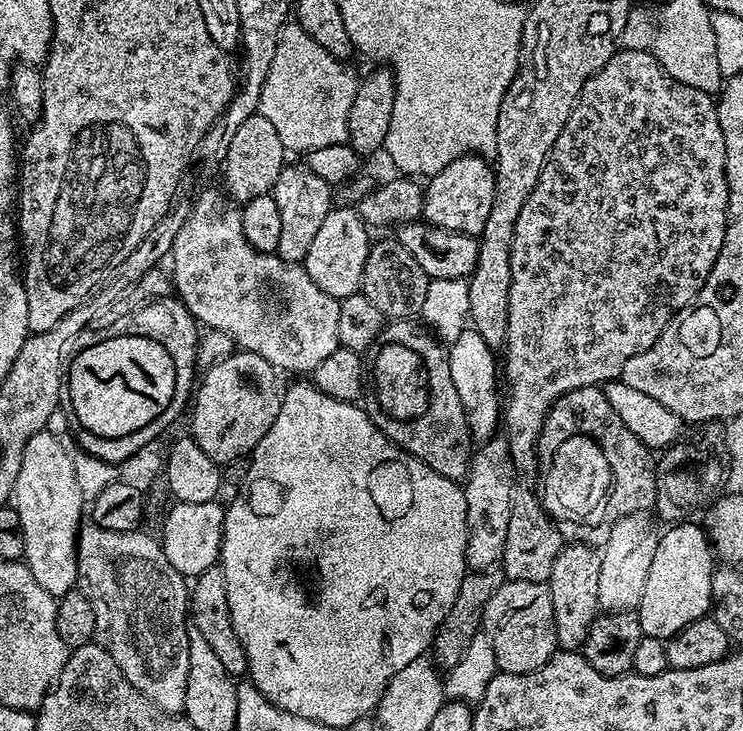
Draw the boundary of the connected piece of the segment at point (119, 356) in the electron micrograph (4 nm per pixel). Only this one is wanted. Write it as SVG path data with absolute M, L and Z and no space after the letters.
M122 337L77 351L67 365L66 383L72 387L76 412L80 412L80 420L84 420L88 428L104 432L104 436L120 436L120 432L140 428L144 420L152 420L152 416L168 404L168 392L172 392L172 364L168 364L168 356L156 348L156 342L145 337Z

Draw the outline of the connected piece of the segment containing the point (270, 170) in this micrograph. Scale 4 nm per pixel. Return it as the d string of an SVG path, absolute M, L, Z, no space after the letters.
M259 114L246 118L246 122L238 126L238 131L230 141L230 150L226 150L226 158L222 165L223 191L233 201L240 200L236 202L247 202L259 196L269 195L274 182L278 182L278 174L282 174L286 166L284 156L286 157L286 150L282 146L282 138L278 138L270 121Z

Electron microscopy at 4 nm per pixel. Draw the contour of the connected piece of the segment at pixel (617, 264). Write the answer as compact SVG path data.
M621 47L610 58L610 62L606 62L606 66L595 72L586 82L586 86L582 86L582 94L578 94L578 102L574 110L570 110L570 118L566 118L566 126L562 126L562 134L558 134L558 142L554 142L542 166L538 186L530 190L530 198L526 198L526 203L518 214L518 222L514 222L514 238L510 242L510 310L502 349L510 388L508 406L506 404L502 412L502 426L504 424L506 428L504 430L510 446L510 458L516 467L510 530L506 530L506 546L502 561L502 571L508 580L547 584L554 570L554 558L558 558L566 543L557 521L544 509L538 495L538 472L532 469L539 460L540 463L542 460L538 449L548 411L558 398L570 394L570 390L603 386L609 380L617 379L623 373L626 362L634 358L634 354L650 350L650 346L658 342L662 330L666 330L672 317L695 300L710 270L714 270L714 262L718 262L718 254L724 245L727 225L726 142L722 138L722 126L718 122L716 100L707 92L694 90L694 86L686 86L670 78L670 74L666 74L658 58L654 58L649 52Z

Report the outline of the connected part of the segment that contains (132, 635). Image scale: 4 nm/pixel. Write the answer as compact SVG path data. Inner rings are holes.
M88 522L76 537L76 575L78 590L86 594L96 615L95 639L118 662L118 670L126 674L130 683L154 706L164 712L183 713L186 702L186 678L190 670L190 588L186 578L166 562L155 535L147 536L144 530L115 532Z

